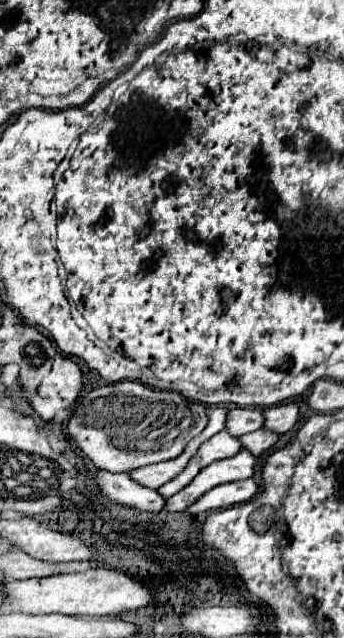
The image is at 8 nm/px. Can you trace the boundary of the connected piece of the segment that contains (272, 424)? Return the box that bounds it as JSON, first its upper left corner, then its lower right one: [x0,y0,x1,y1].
[263,403,299,435]

